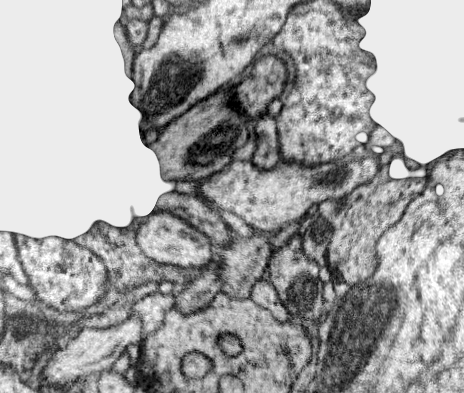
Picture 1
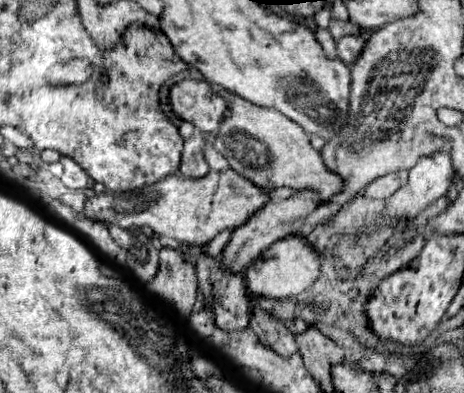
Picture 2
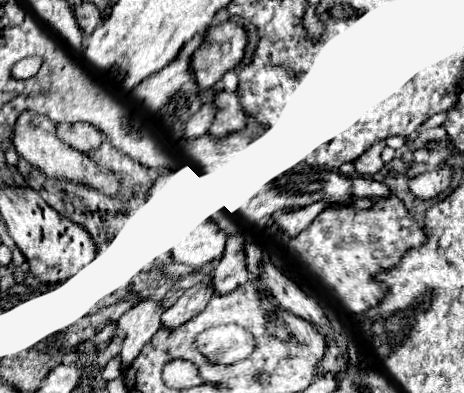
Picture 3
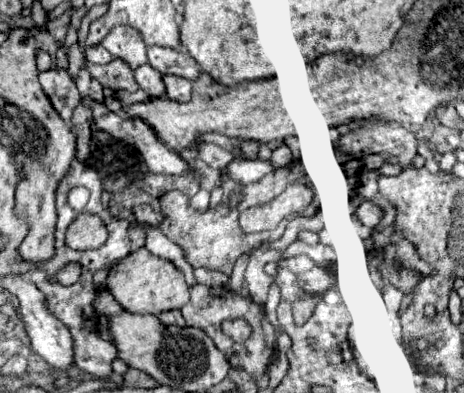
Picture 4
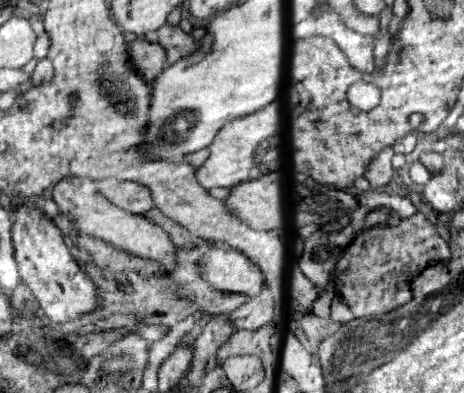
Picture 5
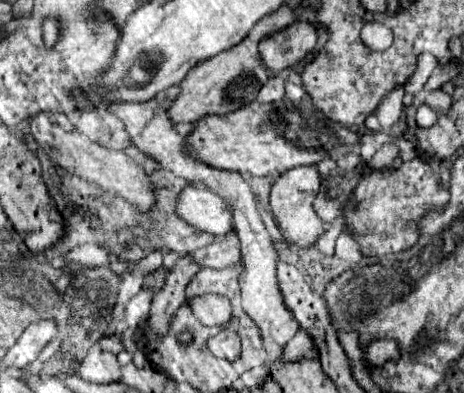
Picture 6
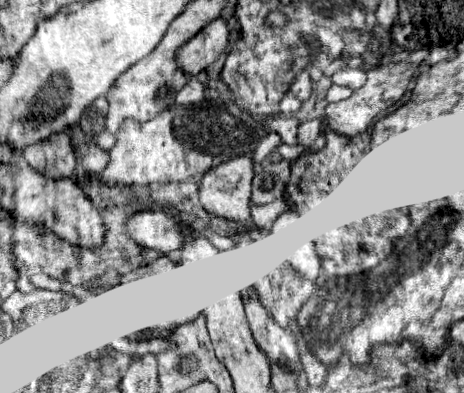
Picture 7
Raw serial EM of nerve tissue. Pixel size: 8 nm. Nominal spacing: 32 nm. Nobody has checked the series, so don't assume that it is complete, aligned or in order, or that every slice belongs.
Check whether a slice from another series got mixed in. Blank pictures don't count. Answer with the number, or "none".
4

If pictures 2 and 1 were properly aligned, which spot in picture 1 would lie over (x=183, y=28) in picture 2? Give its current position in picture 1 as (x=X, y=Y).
(x=276, y=4)

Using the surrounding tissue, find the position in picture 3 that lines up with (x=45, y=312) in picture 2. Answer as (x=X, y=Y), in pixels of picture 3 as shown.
(x=441, y=337)

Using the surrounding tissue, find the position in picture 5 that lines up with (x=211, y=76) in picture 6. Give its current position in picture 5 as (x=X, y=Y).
(x=243, y=139)

